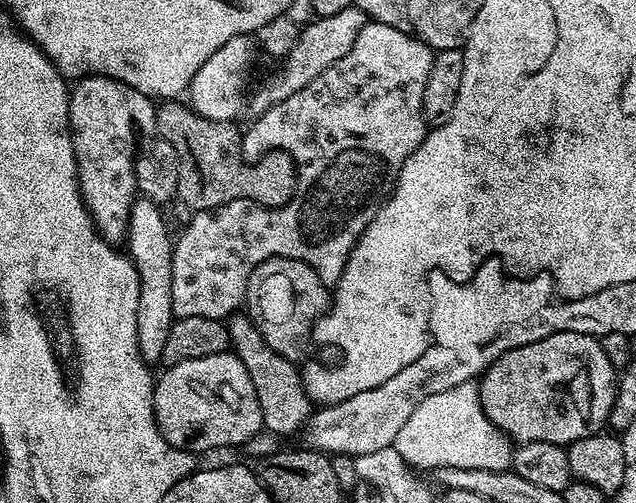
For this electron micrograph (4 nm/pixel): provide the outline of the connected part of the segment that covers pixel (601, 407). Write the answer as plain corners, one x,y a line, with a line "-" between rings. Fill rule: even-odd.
575,331
556,333
547,335
547,339
539,339
539,343
527,343
527,347
515,347
499,355
499,359
495,359
495,363
491,363
479,378
481,406
487,419
491,419
491,423
495,423
495,427
510,442
542,441
568,447
572,441
602,432
617,394
618,376
618,370
613,368
611,359
603,355
603,347
598,338
579,335

